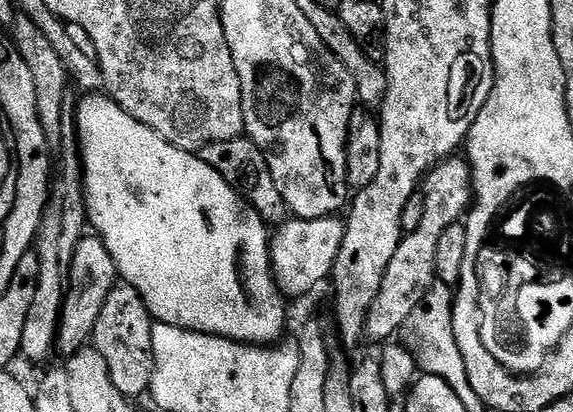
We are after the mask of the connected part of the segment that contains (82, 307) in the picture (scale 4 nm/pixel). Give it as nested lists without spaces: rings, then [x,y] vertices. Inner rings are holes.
[[[83,236],[68,266],[68,288],[62,299],[62,314],[58,320],[56,349],[59,354],[63,353],[63,358],[75,357],[80,350],[87,348],[94,335],[96,319],[100,319],[100,310],[104,308],[104,299],[108,299],[108,291],[112,291],[119,281],[116,263],[112,255],[108,255],[108,247],[104,247],[101,237]]]

